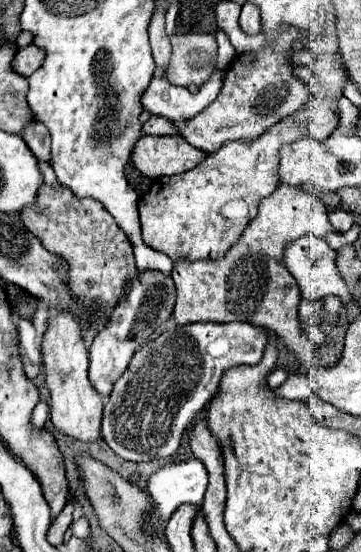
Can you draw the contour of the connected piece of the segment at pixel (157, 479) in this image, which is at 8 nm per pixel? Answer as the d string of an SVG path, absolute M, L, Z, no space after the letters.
M197 459L165 465L159 471L155 471L151 475L151 479L149 479L147 489L145 489L151 495L153 503L155 503L155 509L151 513L151 523L155 525L155 529L159 533L165 531L165 525L167 525L169 517L173 515L173 509L179 503L201 505L201 499L203 499L203 493L205 493L205 485L207 485L207 471L205 471L205 465L201 465L201 461L197 461Z

